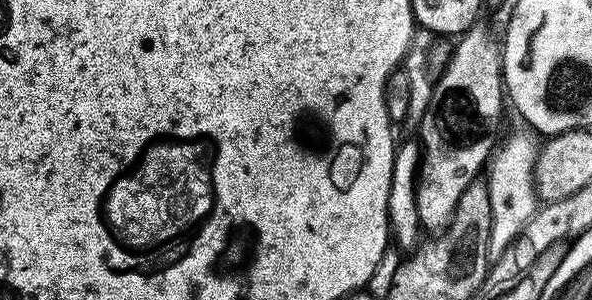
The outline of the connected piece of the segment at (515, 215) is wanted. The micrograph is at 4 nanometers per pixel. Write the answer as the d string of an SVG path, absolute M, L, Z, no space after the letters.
M517 139L501 156L499 155L492 160L491 168L493 167L493 169L487 176L489 196L491 197L491 213L493 214L491 241L489 242L490 260L497 259L513 246L517 234L524 229L527 221L531 221L531 217L537 212L539 206L537 190L531 178L535 147L532 147L525 139Z

